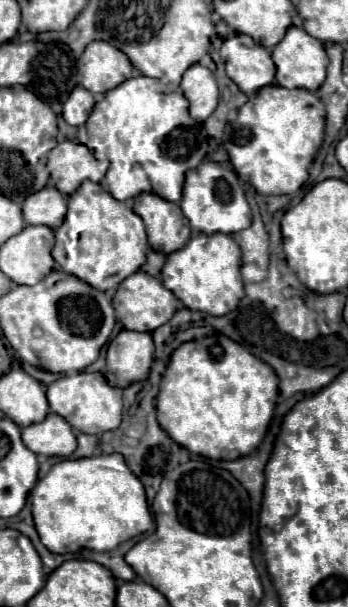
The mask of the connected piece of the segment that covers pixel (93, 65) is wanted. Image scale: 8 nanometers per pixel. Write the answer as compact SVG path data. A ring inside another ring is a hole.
M95 40L87 44L85 52L77 60L77 72L83 78L83 88L93 94L103 94L131 78L133 66L121 50L113 48L109 42Z

